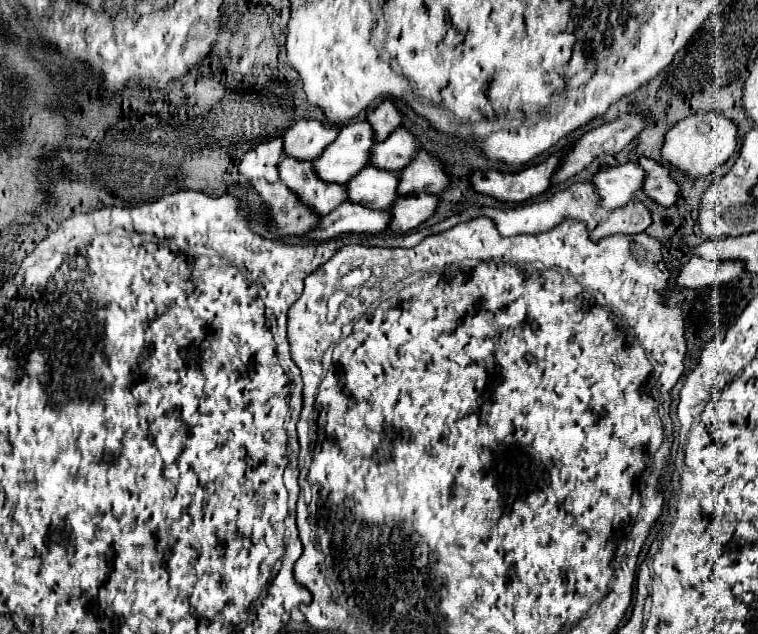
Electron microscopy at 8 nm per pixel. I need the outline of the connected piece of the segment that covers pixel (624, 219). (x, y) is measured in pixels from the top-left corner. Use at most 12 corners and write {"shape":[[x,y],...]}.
{"shape":[[642,202],[610,212],[590,240],[612,234],[640,234],[650,226]]}

